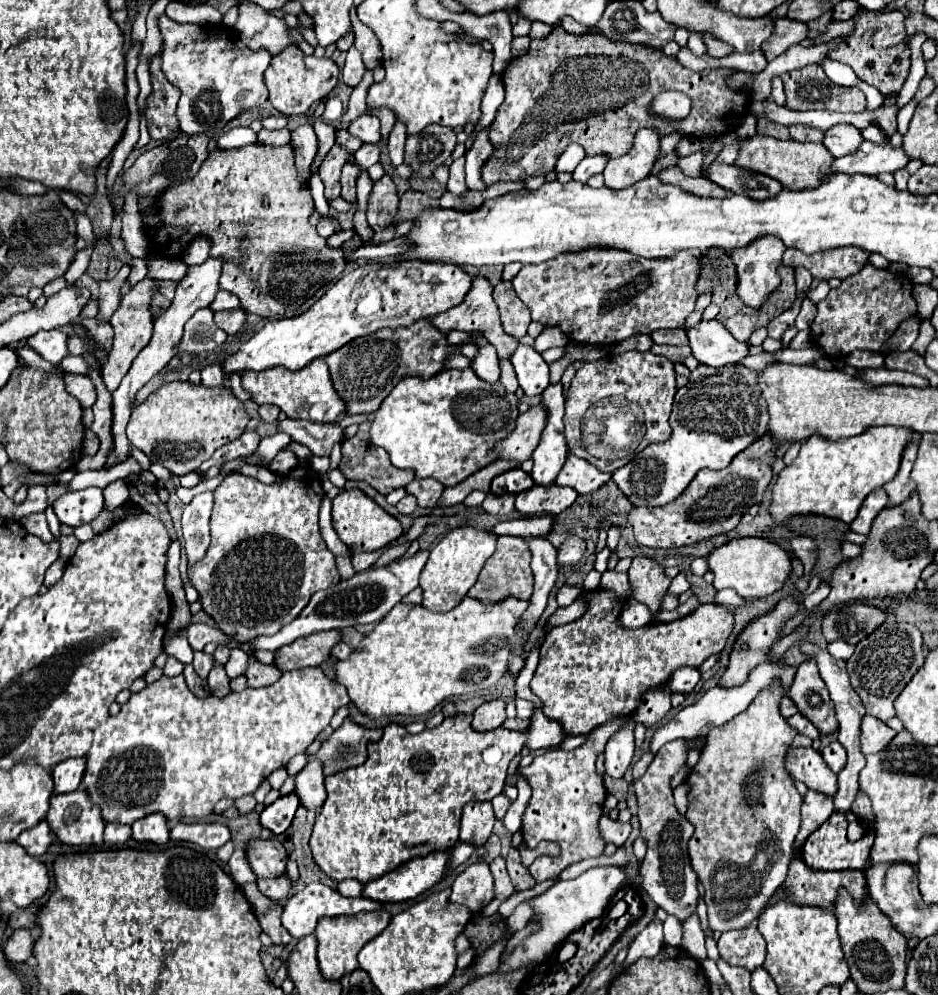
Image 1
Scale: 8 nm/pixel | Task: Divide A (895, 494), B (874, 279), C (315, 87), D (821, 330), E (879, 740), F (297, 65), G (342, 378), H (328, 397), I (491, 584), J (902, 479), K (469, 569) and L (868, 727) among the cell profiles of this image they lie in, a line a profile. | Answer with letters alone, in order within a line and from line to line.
A J
B D
C F
E L
G
H
I
K

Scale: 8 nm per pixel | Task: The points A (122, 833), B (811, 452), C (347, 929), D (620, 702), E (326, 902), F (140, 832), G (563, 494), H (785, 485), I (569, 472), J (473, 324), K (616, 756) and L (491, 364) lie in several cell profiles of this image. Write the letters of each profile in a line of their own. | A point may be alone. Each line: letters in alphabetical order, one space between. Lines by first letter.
A
B H
C
D
E
F
G
I
J
K
L

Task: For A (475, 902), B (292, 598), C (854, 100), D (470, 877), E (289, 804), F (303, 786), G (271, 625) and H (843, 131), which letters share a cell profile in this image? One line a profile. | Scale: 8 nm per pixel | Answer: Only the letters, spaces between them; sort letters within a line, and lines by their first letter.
A D
B G
C
E
F
H

